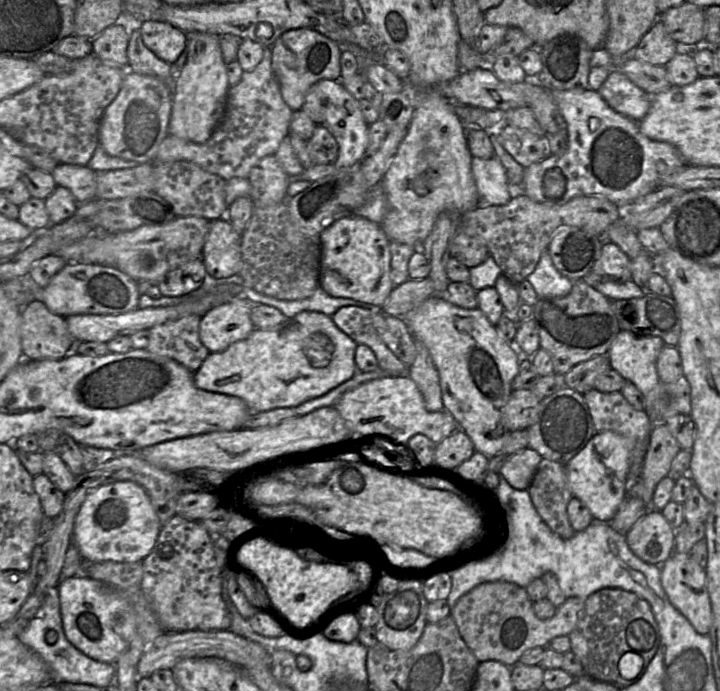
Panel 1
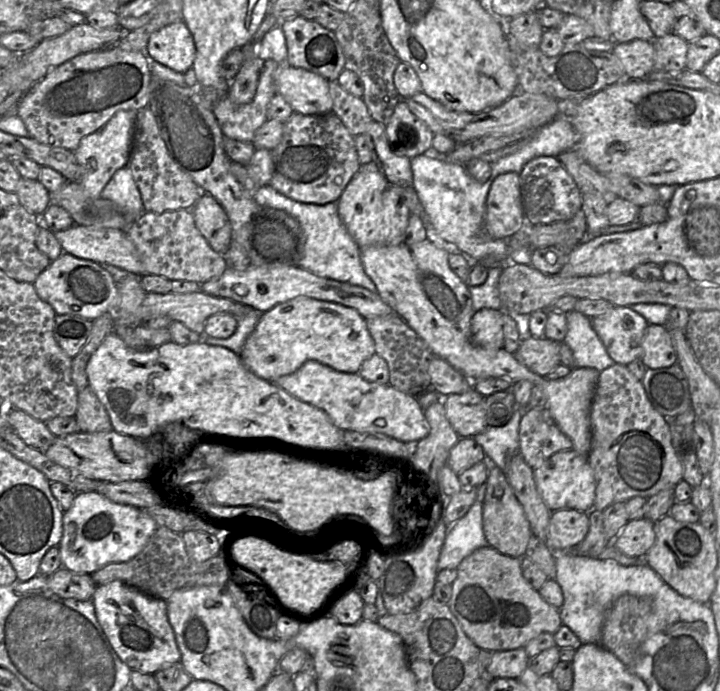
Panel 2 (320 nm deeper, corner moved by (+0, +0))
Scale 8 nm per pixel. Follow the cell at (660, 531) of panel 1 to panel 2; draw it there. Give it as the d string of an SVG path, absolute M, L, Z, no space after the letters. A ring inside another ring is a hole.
M647 518L629 520L612 543L627 556L644 558L656 540L654 524Z

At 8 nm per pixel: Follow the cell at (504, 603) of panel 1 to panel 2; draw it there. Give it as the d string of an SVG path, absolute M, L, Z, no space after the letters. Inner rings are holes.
M489 545L461 561L447 605L465 634L489 652L524 648L540 634L555 634L563 625L559 609L547 603L523 577L521 559L504 555Z

